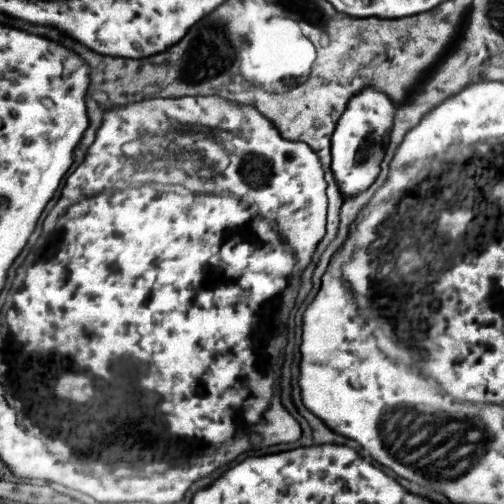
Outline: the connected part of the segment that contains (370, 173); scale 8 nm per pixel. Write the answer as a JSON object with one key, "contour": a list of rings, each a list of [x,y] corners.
{"contour":[[[364,88],[350,98],[344,114],[340,116],[332,134],[332,170],[344,196],[354,196],[366,190],[380,172],[382,152],[376,152],[380,144],[388,144],[392,130],[396,104],[376,88]]]}

